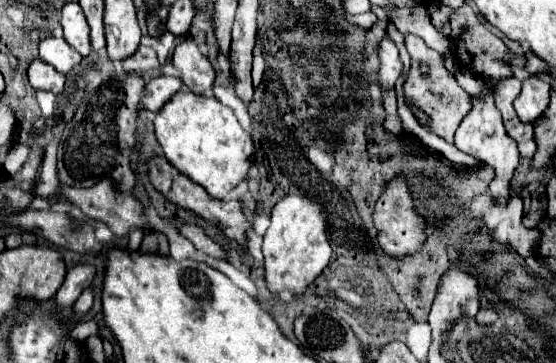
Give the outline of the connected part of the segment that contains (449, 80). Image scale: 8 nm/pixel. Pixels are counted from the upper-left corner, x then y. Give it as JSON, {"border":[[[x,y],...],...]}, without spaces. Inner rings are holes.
{"border":[[[405,34],[405,46],[407,52],[411,56],[411,68],[409,68],[409,76],[403,84],[403,94],[405,94],[405,104],[407,108],[419,108],[421,112],[427,114],[429,122],[425,124],[427,132],[433,132],[437,136],[441,136],[443,140],[447,140],[449,144],[453,144],[453,136],[459,128],[459,124],[463,122],[463,118],[471,112],[471,96],[457,84],[455,76],[445,68],[443,56],[435,50],[431,50],[419,36],[415,34]],[[421,64],[427,64],[429,72],[423,74],[421,72]]]}

